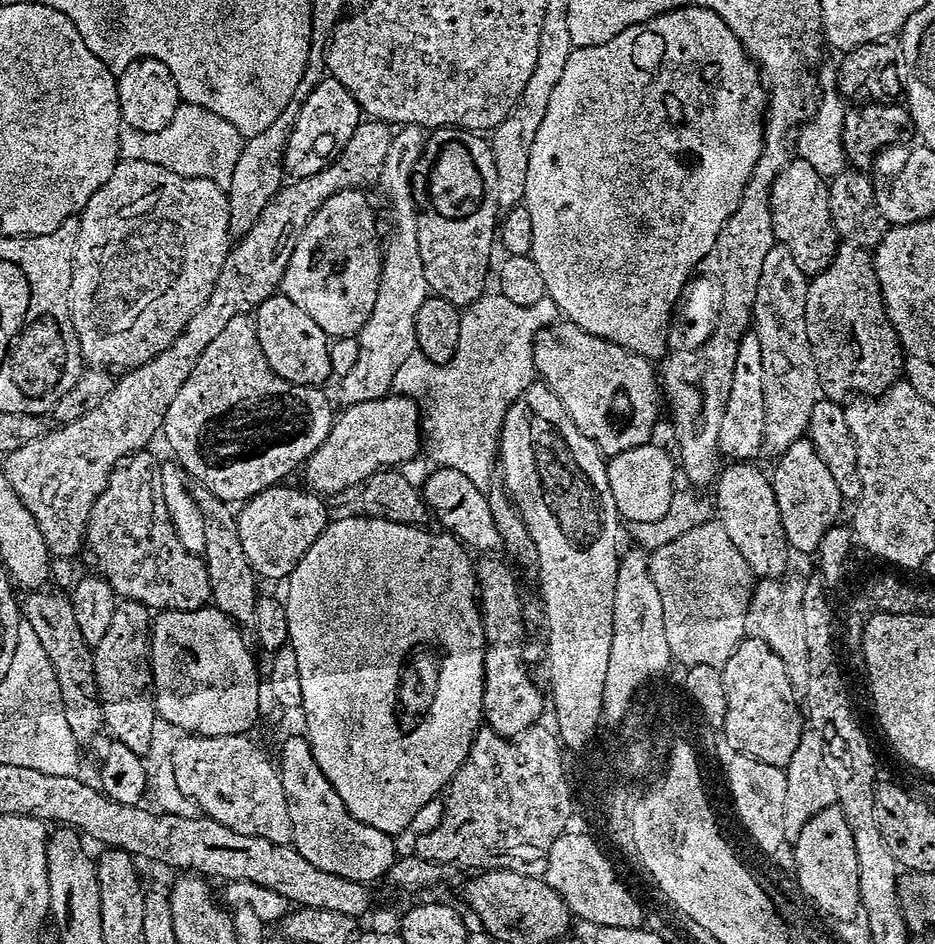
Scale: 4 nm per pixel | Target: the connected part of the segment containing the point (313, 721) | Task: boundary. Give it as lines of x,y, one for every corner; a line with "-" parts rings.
357,514
357,516
344,516
341,520
333,519
322,530
322,534
318,534
318,538
314,542
314,546
310,546
310,550
306,550
306,554
302,554
302,558
294,566
294,570
286,578
288,589
282,595
282,603
286,610
286,626
288,627
288,638
290,645
297,655
298,676
301,678
302,684
302,700
300,708
304,712
304,728
308,746
314,756
314,762
318,764
322,774
326,776
329,783
332,784
334,790
338,794
338,798
342,798
342,802
346,806
346,810
350,810
350,814
354,818
358,818
362,822
366,822
370,826
374,826
374,830
382,830
389,834
397,834
396,832
404,832
412,824
412,819
435,798
447,789
452,775
459,770
464,764
464,760
468,757
468,751
472,745
472,739
476,737
476,732
482,727
482,713
484,711
484,649
486,641
484,639
484,622
480,615
478,607
478,585
476,582
476,574
474,571
473,561
468,561
469,553
466,551
465,545
457,540
451,534
445,534
443,531
423,532
425,529
420,526
410,524
399,524
398,522
390,522
389,520
379,520
373,516

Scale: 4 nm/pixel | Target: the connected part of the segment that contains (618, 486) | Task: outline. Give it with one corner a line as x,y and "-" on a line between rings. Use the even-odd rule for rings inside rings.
649,442
632,447
607,461
607,481
614,497
616,509
628,522
654,522
665,516
676,489
676,464
671,456
656,443

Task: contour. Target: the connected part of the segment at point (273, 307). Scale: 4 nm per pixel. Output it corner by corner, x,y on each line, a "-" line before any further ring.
273,294
255,308
254,319
262,354
266,354
266,362
270,362
272,369
283,380
309,386
327,385
327,380
332,376
328,353
330,338
322,326
318,326
318,322
302,310
302,306
294,306
294,302
282,294

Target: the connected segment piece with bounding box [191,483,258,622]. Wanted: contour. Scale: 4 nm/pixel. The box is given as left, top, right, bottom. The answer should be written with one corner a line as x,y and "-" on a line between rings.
201,484
191,485
192,497
198,503
202,511
203,525
205,527
206,546
202,558
207,566
207,577
210,578
213,607
226,613
233,622
250,622
254,618
254,606
258,589
258,578
242,550
241,539
238,538
235,513
227,501
220,500
210,490
206,490

